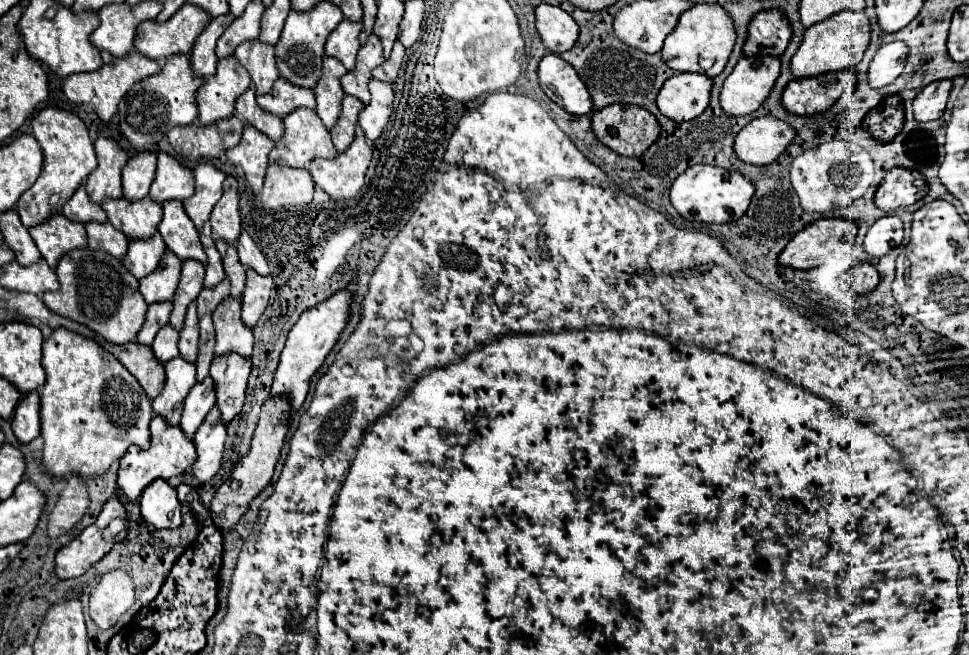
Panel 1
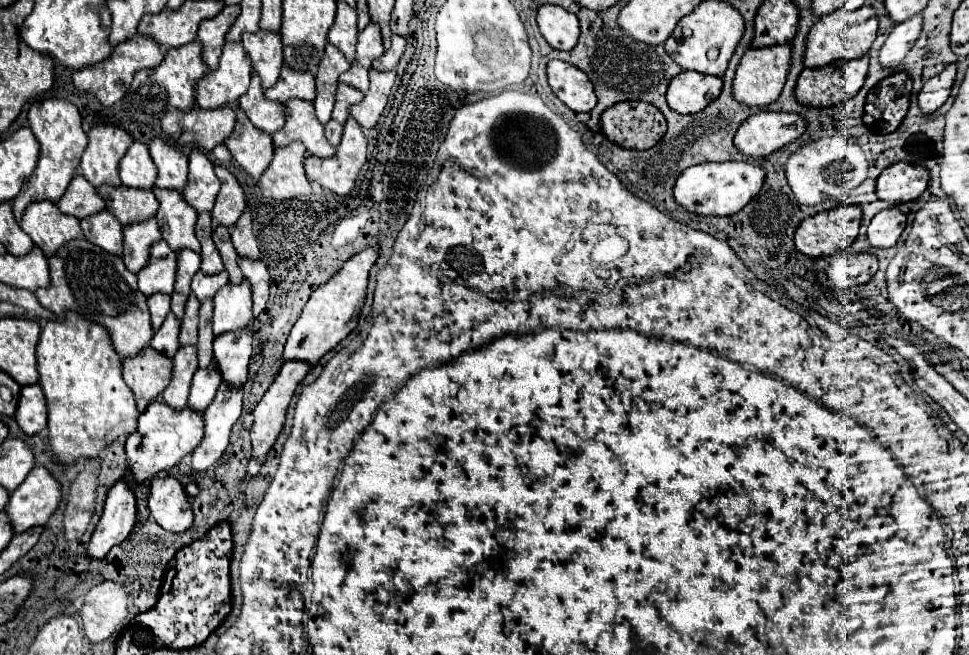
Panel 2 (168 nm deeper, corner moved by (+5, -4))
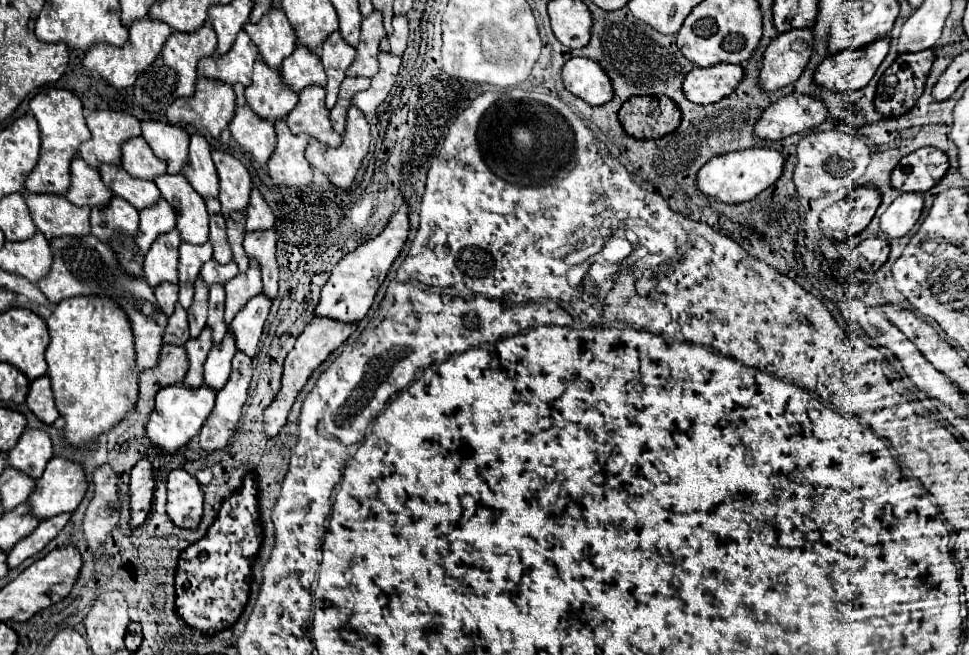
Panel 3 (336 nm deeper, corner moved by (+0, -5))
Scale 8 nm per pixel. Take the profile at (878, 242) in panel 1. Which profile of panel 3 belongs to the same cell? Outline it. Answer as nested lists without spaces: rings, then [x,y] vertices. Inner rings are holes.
[[[902,193],[880,217],[880,231],[886,239],[904,237],[918,221],[924,207],[922,193]]]

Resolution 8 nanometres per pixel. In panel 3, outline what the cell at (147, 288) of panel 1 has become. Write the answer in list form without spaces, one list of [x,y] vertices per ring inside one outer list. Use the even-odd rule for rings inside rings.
[[[176,229],[160,235],[158,241],[152,243],[144,259],[144,279],[148,281],[152,289],[164,281],[178,285],[178,247],[180,243],[182,241]]]

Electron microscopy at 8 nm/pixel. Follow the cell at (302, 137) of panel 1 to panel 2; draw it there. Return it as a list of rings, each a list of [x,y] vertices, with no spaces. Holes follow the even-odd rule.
[[[293,98],[289,100],[289,104],[285,104],[285,114],[287,114],[285,126],[273,134],[273,142],[277,146],[287,146],[293,140],[301,140],[307,148],[307,154],[319,158],[335,154],[335,148],[327,142],[323,134],[323,124],[315,116],[313,102]]]

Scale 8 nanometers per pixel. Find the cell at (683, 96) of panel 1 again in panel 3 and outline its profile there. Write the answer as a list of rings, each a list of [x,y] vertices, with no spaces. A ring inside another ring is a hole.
[[[718,63],[714,67],[694,67],[684,83],[682,91],[696,105],[718,103],[722,97],[730,95],[742,79],[742,67],[730,63]]]

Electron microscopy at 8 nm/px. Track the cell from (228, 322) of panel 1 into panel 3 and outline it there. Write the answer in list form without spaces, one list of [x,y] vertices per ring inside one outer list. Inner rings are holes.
[[[250,261],[250,267],[246,273],[236,275],[226,285],[226,315],[224,321],[230,325],[230,321],[236,317],[236,313],[250,301],[250,297],[256,297],[262,293],[262,281],[260,281],[260,267],[256,261]]]

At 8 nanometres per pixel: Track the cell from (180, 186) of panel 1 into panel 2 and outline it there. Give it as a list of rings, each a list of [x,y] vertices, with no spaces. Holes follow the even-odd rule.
[[[151,138],[149,152],[159,170],[155,186],[183,192],[187,180],[187,156],[175,146],[167,144],[163,138]]]

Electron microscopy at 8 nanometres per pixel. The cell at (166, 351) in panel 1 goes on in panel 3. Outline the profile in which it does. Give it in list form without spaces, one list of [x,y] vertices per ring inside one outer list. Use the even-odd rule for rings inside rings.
[[[176,305],[174,315],[168,319],[168,327],[164,333],[164,343],[184,345],[188,341],[188,317],[182,305]]]

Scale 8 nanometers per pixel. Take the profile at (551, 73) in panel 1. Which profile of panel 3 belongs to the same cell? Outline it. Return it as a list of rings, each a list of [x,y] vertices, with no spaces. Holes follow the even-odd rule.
[[[574,57],[562,67],[564,87],[584,99],[588,105],[604,105],[612,99],[612,85],[598,63],[586,57]]]

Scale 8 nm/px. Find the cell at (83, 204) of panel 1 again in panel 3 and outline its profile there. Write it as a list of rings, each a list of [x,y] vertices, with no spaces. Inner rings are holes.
[[[80,157],[70,165],[72,185],[66,193],[66,199],[80,207],[100,207],[112,199],[112,191],[102,183],[100,173],[88,167]]]

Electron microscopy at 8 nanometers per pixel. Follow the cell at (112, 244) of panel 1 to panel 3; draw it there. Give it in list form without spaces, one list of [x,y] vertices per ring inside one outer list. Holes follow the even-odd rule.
[[[112,197],[108,205],[92,209],[90,213],[92,235],[110,245],[114,235],[136,235],[138,211],[120,197]]]

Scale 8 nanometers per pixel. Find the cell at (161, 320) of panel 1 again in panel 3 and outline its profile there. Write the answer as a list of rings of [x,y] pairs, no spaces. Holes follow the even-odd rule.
[[[162,283],[154,289],[154,293],[156,293],[156,301],[158,301],[160,309],[164,311],[166,317],[170,317],[174,313],[174,305],[178,301],[178,285]]]

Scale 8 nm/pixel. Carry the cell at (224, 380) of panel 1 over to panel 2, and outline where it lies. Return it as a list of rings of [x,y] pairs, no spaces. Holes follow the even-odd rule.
[[[235,330],[225,332],[215,338],[213,350],[215,360],[221,370],[221,376],[233,388],[241,388],[247,380],[247,364],[251,360],[251,344],[253,344],[253,330]]]

